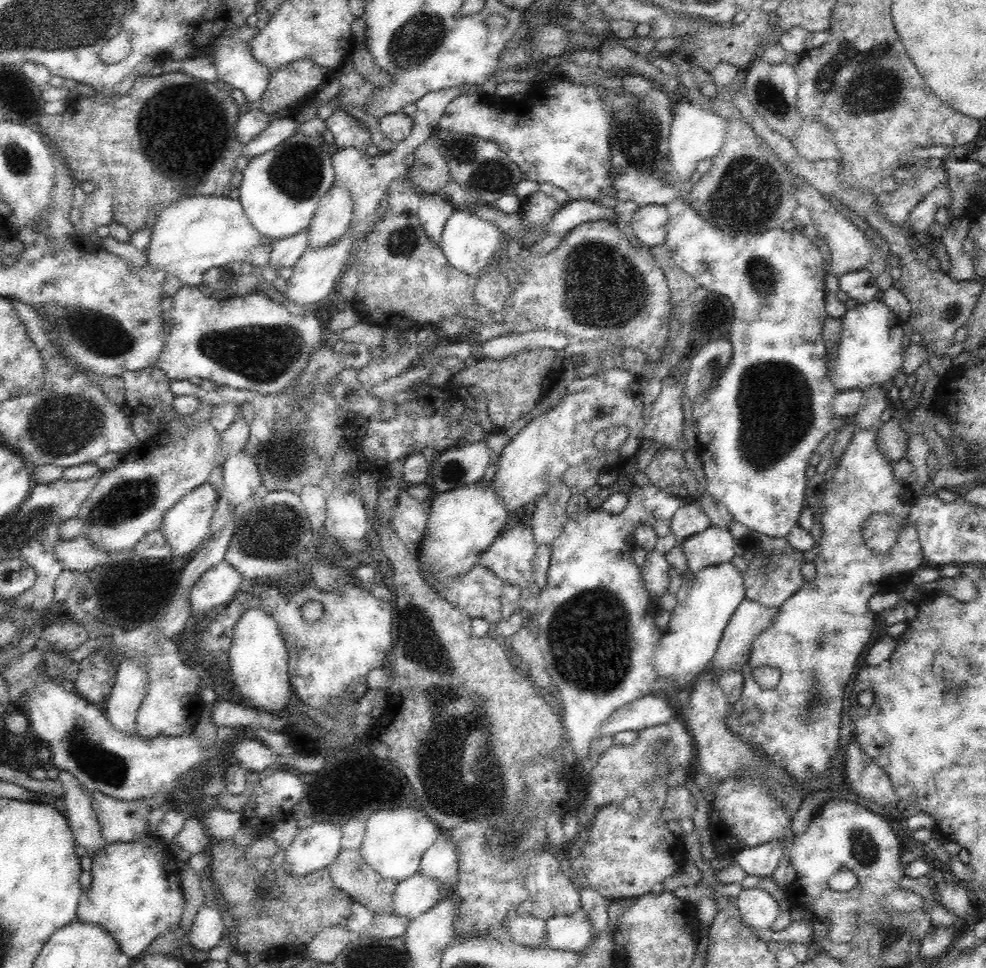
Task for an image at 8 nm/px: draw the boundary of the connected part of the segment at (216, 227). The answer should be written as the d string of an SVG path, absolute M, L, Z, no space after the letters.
M190 196L164 208L164 212L160 210L149 232L147 265L167 275L175 275L184 285L192 287L199 287L203 274L210 268L236 260L246 261L246 256L260 244L261 238L246 216L242 203L220 196Z

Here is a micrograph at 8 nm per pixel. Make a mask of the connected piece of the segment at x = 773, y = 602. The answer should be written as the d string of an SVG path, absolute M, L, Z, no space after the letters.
M793 548L792 553L775 553L752 558L747 564L746 571L740 572L744 579L745 598L762 603L768 608L777 609L784 600L790 598L794 592L798 592L807 581L800 573L800 568L804 563L803 557L798 557L796 552L798 551Z

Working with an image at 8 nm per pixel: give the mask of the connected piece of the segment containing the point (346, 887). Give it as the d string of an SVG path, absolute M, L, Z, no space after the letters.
M342 849L329 868L334 886L348 893L374 914L392 913L392 894L397 882L380 876L362 858L359 850Z

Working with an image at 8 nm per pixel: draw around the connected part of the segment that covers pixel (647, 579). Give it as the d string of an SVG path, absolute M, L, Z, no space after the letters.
M649 552L646 561L639 567L644 584L651 595L662 596L670 588L670 565L664 555L658 552Z

